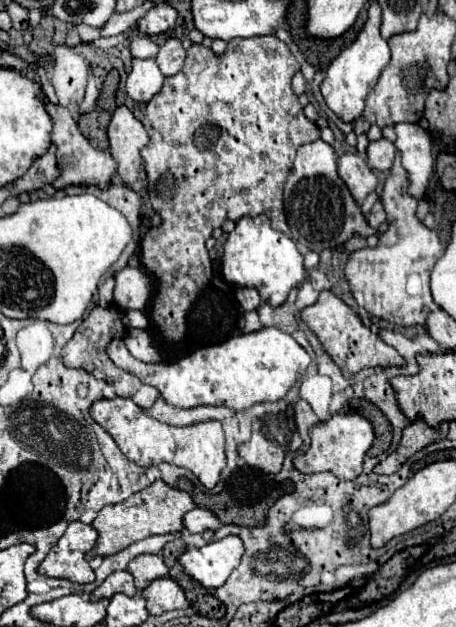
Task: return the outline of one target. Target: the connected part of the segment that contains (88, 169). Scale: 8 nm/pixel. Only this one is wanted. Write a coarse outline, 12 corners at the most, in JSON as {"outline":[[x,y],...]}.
{"outline":[[44,94],[60,176],[52,186],[96,184],[116,174],[110,152],[90,146],[64,106]]}

